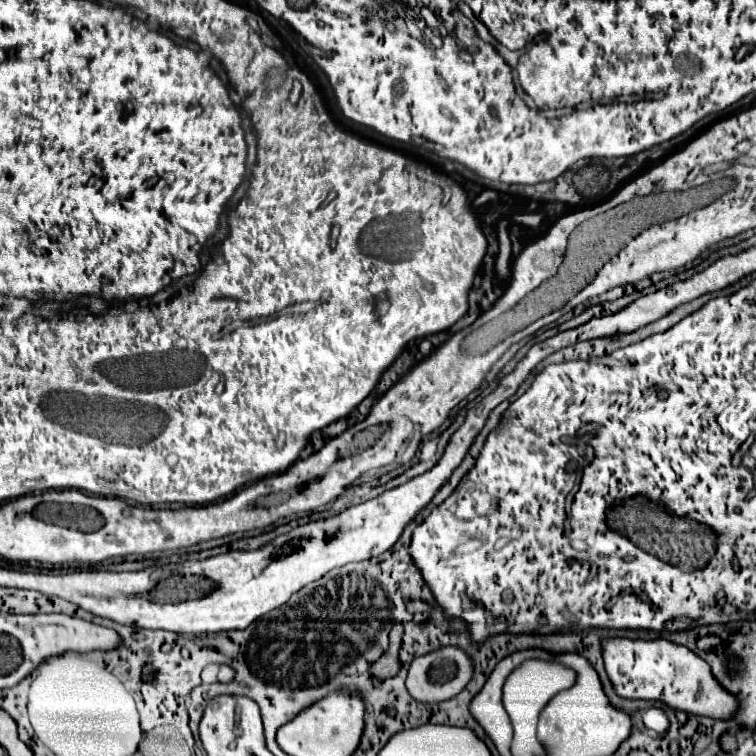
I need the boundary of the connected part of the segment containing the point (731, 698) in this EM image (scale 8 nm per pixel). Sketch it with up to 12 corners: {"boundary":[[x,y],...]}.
{"boundary":[[607,639],[623,699],[729,721],[739,699],[665,639]]}

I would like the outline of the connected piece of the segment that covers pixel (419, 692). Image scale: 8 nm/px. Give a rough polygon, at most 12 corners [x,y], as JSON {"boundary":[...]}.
{"boundary":[[459,647],[413,659],[413,699],[439,703],[469,683],[473,665]]}

